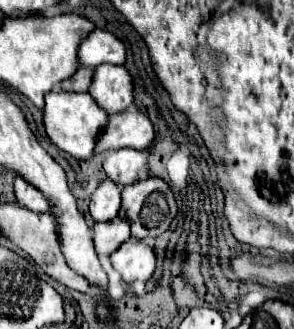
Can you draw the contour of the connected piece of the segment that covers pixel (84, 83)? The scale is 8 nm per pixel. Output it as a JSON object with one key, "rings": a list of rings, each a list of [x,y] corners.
{"rings":[[[81,66],[69,80],[63,82],[63,90],[69,92],[87,92],[91,86],[91,78],[93,78],[93,68],[89,66]]]}

